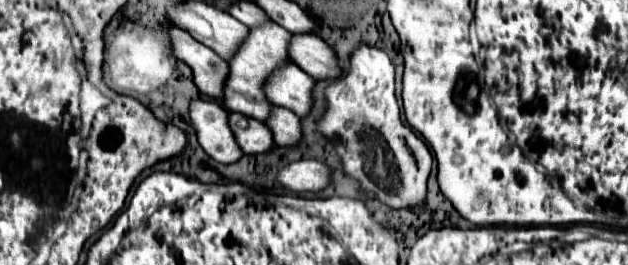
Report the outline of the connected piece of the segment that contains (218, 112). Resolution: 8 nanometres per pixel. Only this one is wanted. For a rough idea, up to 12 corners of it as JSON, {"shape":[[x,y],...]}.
{"shape":[[194,100],[190,116],[210,158],[234,164],[244,156],[230,132],[228,110]]}

